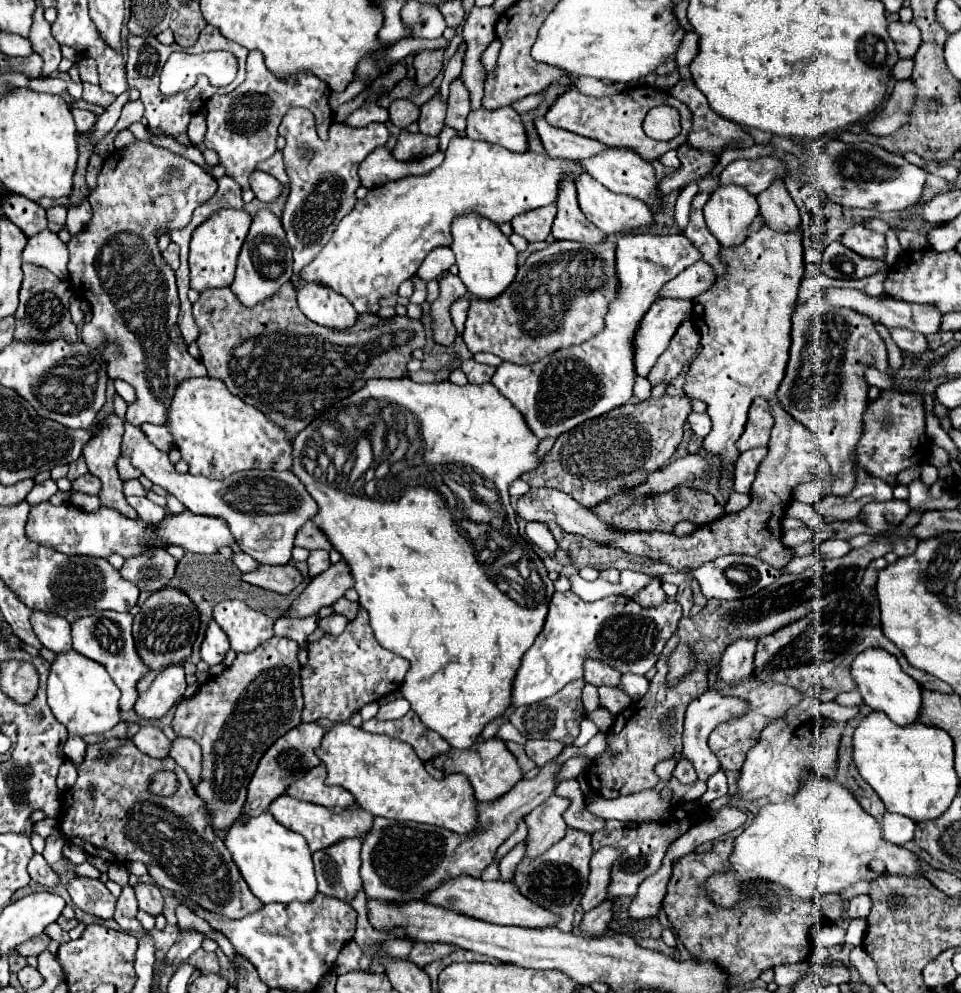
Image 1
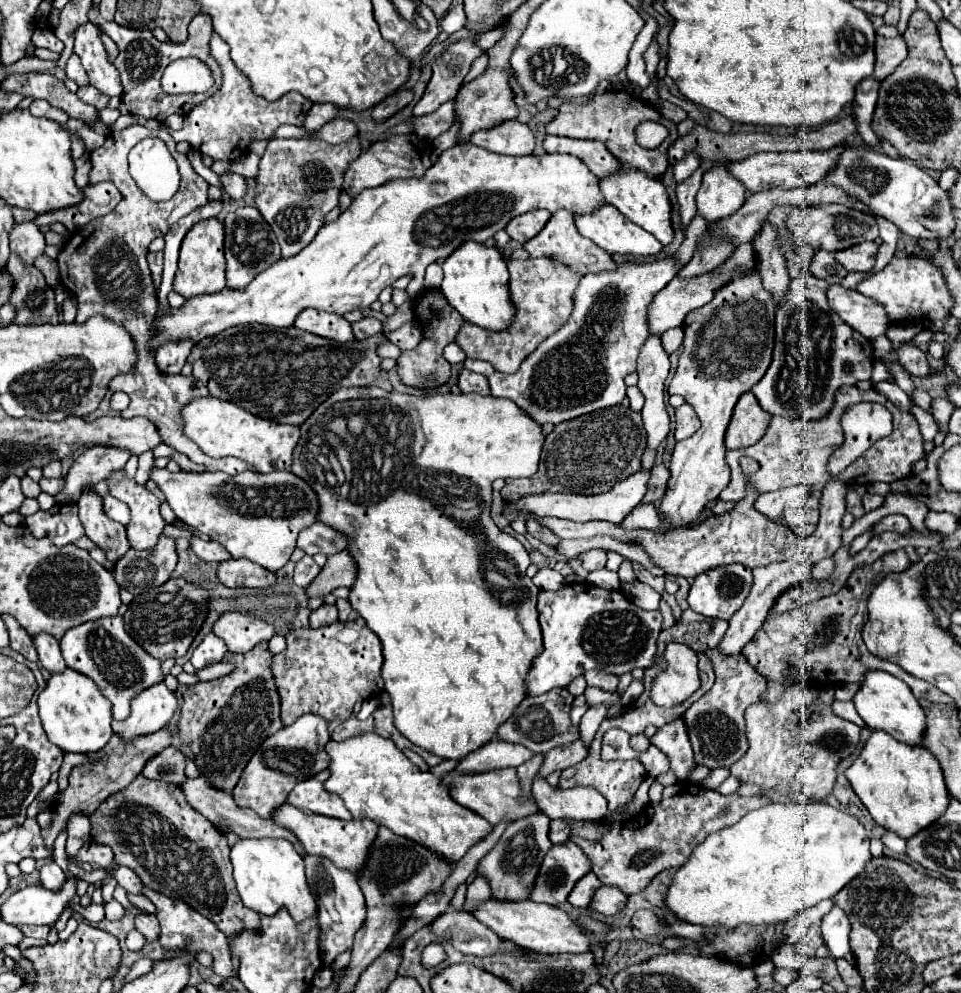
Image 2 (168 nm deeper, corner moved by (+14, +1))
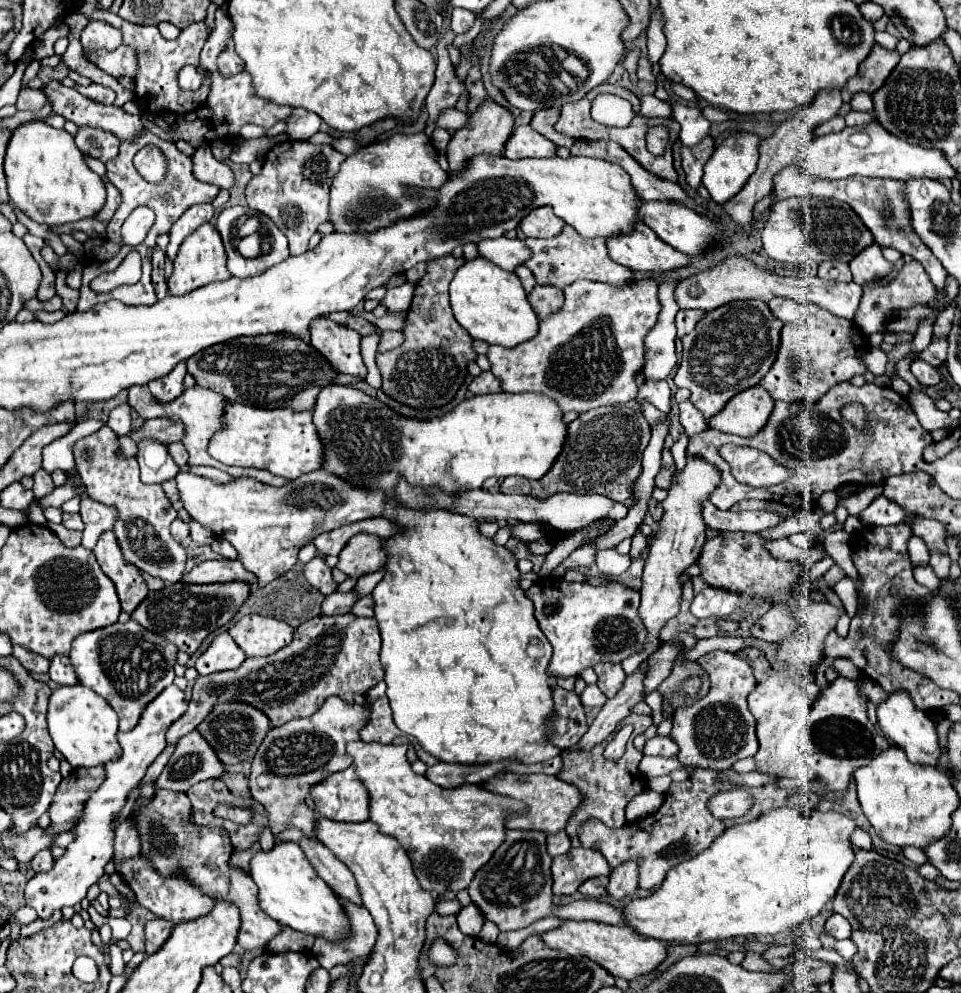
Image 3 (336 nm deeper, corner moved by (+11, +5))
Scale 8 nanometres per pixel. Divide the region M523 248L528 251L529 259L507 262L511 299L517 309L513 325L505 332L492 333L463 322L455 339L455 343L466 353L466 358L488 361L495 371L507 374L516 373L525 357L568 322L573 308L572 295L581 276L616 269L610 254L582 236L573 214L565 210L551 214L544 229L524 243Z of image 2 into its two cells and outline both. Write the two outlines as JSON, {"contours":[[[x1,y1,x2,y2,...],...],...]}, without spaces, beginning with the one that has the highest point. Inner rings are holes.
{"contours":[[[559,210,551,214,548,223,536,237,523,244,528,251,530,259,547,257,556,260,562,266,570,268,578,273,578,276,586,276,600,272,613,272,616,269,614,259,604,249,598,248,594,241,587,239,578,232,573,214,565,210]],[[547,257,509,260,507,266,511,299,517,309,513,325,505,332,492,333,463,322,455,343,464,350,466,358,488,361,495,371,512,374,542,341,568,322,573,308,572,295,581,276]]]}

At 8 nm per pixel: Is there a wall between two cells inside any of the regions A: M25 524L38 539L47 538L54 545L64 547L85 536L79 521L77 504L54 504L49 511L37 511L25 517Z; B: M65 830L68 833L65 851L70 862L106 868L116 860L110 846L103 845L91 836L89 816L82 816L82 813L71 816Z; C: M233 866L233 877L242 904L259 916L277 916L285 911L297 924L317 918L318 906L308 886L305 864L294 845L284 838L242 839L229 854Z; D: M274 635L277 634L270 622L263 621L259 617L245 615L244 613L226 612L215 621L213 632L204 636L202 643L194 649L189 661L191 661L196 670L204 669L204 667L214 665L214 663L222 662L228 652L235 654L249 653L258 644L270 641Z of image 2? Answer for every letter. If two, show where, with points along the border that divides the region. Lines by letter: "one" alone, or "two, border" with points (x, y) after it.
A: one
B: two, border (92, 837), (75, 854), (68, 854)
C: one
D: two, border (213, 631), (225, 643), (229, 651)

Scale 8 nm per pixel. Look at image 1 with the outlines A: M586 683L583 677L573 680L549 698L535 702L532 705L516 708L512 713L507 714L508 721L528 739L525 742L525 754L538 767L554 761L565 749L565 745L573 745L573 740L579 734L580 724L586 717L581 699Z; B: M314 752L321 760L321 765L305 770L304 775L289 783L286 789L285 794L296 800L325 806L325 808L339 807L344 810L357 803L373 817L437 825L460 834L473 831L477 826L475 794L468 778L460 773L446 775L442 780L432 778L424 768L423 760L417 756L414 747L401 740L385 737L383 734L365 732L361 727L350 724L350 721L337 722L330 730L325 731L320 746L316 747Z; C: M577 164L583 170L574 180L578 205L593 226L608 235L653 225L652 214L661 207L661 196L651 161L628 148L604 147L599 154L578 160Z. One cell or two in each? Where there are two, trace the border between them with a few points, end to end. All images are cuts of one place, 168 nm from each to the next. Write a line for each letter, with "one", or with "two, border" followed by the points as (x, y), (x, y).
A: two, border (528, 739), (542, 737), (560, 739), (565, 744)
B: two, border (321, 765), (324, 767), (324, 781), (328, 785), (340, 785), (346, 789), (355, 802)
C: two, border (583, 171), (613, 191), (637, 197), (653, 211)

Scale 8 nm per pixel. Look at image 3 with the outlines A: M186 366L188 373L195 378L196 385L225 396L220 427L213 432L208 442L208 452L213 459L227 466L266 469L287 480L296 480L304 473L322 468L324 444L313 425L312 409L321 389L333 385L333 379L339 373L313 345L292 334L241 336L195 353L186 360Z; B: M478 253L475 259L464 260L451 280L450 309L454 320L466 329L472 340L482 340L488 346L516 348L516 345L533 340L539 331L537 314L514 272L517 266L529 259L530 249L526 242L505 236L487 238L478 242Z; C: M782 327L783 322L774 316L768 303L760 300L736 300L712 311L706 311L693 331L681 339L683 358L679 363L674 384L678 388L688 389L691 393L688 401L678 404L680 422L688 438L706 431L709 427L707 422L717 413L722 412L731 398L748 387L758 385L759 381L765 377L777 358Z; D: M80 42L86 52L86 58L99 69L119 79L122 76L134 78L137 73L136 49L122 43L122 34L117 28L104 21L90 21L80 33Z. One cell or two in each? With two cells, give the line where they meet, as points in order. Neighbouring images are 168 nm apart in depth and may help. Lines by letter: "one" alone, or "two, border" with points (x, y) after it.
A: two, border (225, 400), (263, 408), (288, 407), (295, 411), (311, 410)
B: two, border (479, 256), (483, 256), (506, 271), (513, 272)
C: two, border (688, 401), (702, 414), (706, 422)
D: two, border (122, 43), (113, 49), (100, 49), (97, 52), (91, 51), (86, 53)

